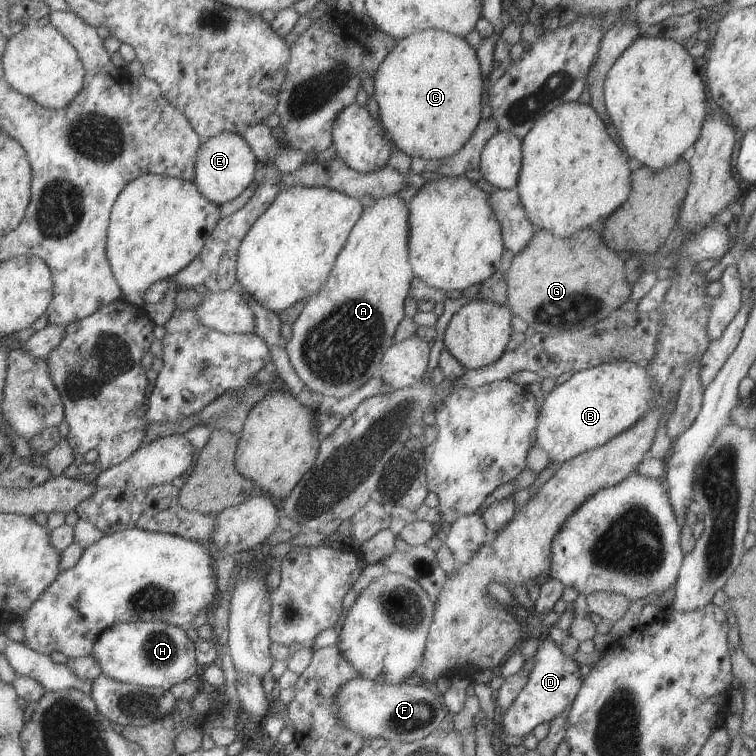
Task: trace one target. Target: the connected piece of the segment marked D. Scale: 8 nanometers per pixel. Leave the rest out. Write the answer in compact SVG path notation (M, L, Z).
M540 637L538 641L535 656L532 657L535 662L527 684L502 713L502 732L505 736L523 736L532 732L537 724L550 722L572 705L581 686L583 676L579 673L580 666L577 666L571 655L565 656L560 646L549 638Z

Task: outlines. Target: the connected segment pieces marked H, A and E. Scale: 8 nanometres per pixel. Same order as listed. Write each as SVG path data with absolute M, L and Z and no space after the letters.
M157 621L119 622L105 628L89 656L97 662L101 674L111 680L166 691L195 674L198 665L194 642L187 638L185 628Z
M398 196L375 197L363 208L359 220L349 231L349 236L322 286L308 299L297 318L290 323L291 335L286 341L286 351L292 369L305 387L319 396L345 398L353 394L361 384L378 374L383 353L395 341L393 332L403 319L403 301L409 292L413 272L409 264L409 223L406 200Z
M223 131L206 141L201 141L201 148L197 149L197 156L195 156L195 172L192 182L209 202L220 205L237 198L241 191L251 184L257 173L259 173L257 158L251 152L247 140L241 138L239 134Z

